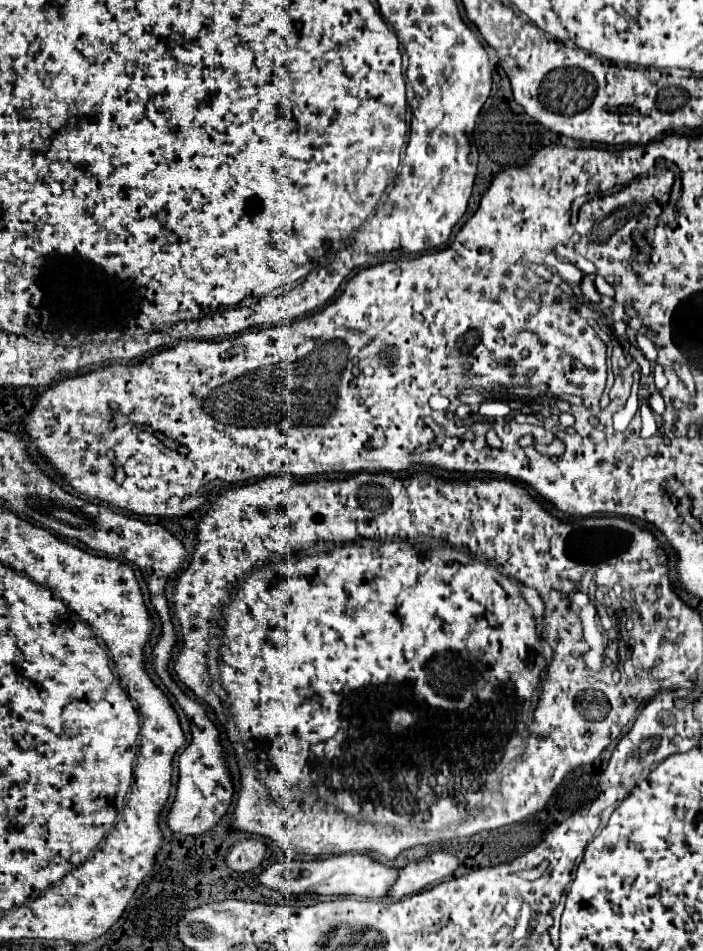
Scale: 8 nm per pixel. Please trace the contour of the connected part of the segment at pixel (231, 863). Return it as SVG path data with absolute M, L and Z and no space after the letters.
M246 838L242 842L236 842L230 850L228 850L228 858L226 864L230 870L234 872L248 872L252 868L256 868L262 858L266 854L266 846L260 840L254 838Z

